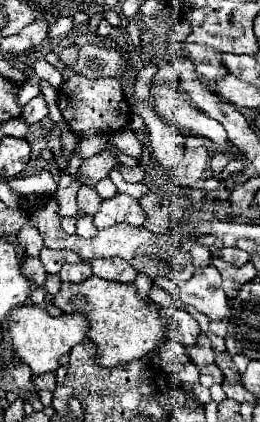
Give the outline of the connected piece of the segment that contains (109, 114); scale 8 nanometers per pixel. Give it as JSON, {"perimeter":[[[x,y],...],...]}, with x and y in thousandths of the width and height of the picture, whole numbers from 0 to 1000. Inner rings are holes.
{"perimeter":[[[269,182],[246,192],[223,211],[223,239],[231,239],[231,268],[269,296],[285,315],[308,325],[385,306],[385,310],[462,310],[500,287],[500,258],[492,239],[469,225],[462,192],[446,182],[400,182],[400,187],[331,187],[331,182]]]}

